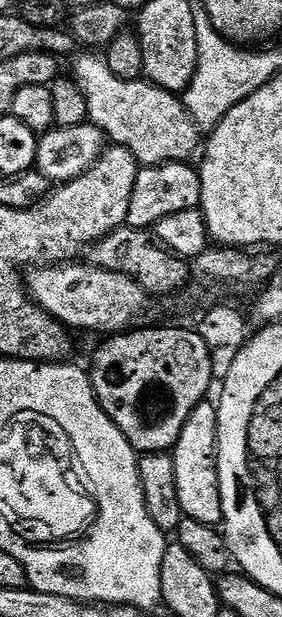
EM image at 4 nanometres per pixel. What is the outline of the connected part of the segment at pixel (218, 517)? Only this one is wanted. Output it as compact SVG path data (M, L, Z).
M212 400L202 401L190 412L186 424L182 424L182 434L170 451L174 460L174 484L178 484L178 504L182 504L184 517L214 527L219 527L224 520L220 469L216 459L220 455L219 431L220 412L217 403Z

